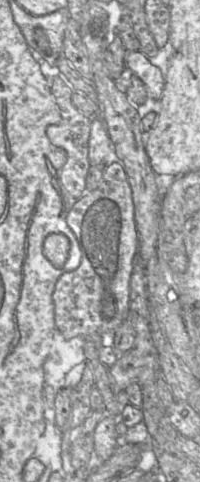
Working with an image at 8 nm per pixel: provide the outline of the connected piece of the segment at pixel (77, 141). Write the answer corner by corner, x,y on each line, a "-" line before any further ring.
61,74
53,78
50,86
51,92
59,106
62,119
59,124
49,125
46,129
46,134
53,145
63,148
67,152
67,161
62,168
60,182
72,197
79,199
86,192
86,177
91,165
88,156
89,137
92,120
95,117
84,115
74,106
72,102
74,89

